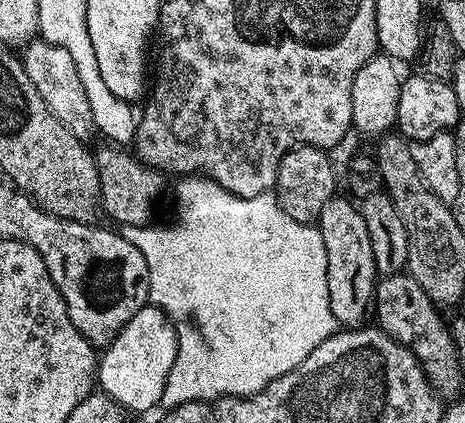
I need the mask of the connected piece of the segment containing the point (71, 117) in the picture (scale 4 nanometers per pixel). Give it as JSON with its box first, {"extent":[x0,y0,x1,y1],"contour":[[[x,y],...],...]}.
{"extent":[22,39,94,142],"contour":[[[36,39],[27,46],[22,55],[26,75],[30,75],[30,83],[42,95],[42,99],[54,116],[62,122],[79,141],[91,142],[94,137],[94,124],[90,111],[90,99],[86,99],[86,91],[78,79],[78,67],[74,67],[74,58],[57,45],[49,45],[43,39]]]}

